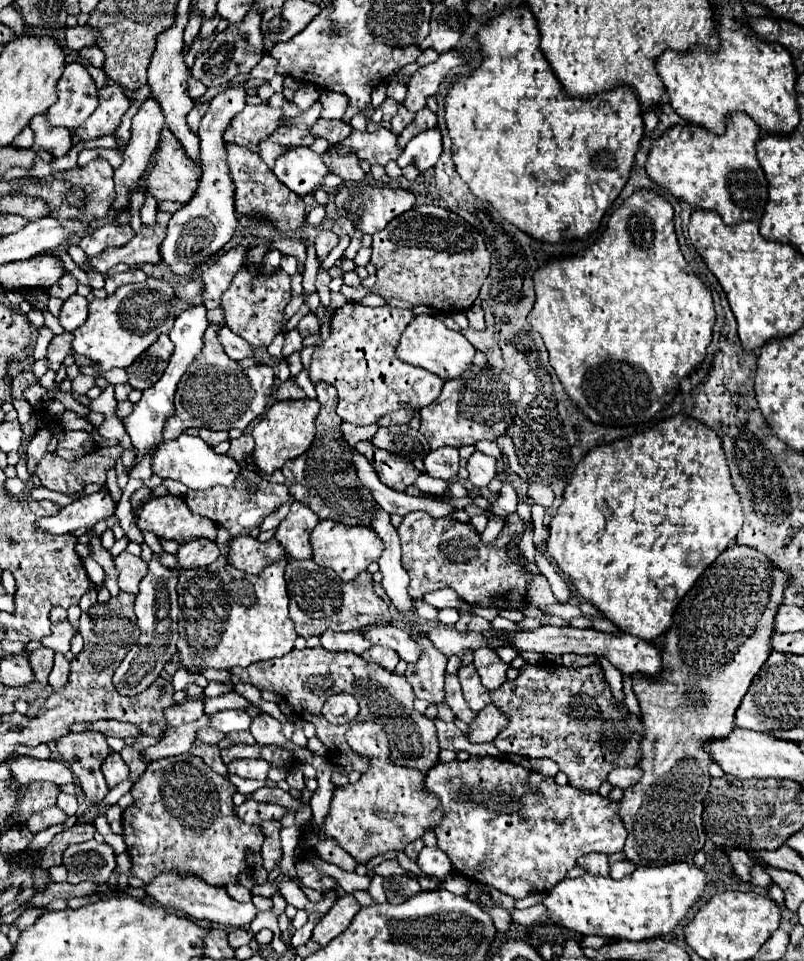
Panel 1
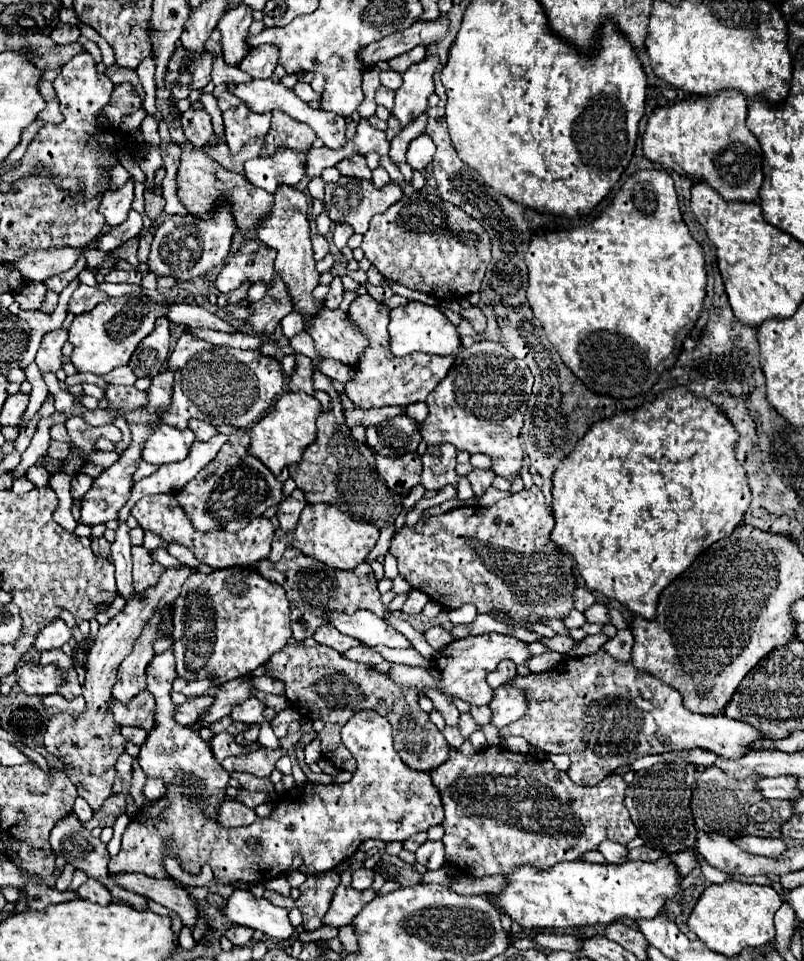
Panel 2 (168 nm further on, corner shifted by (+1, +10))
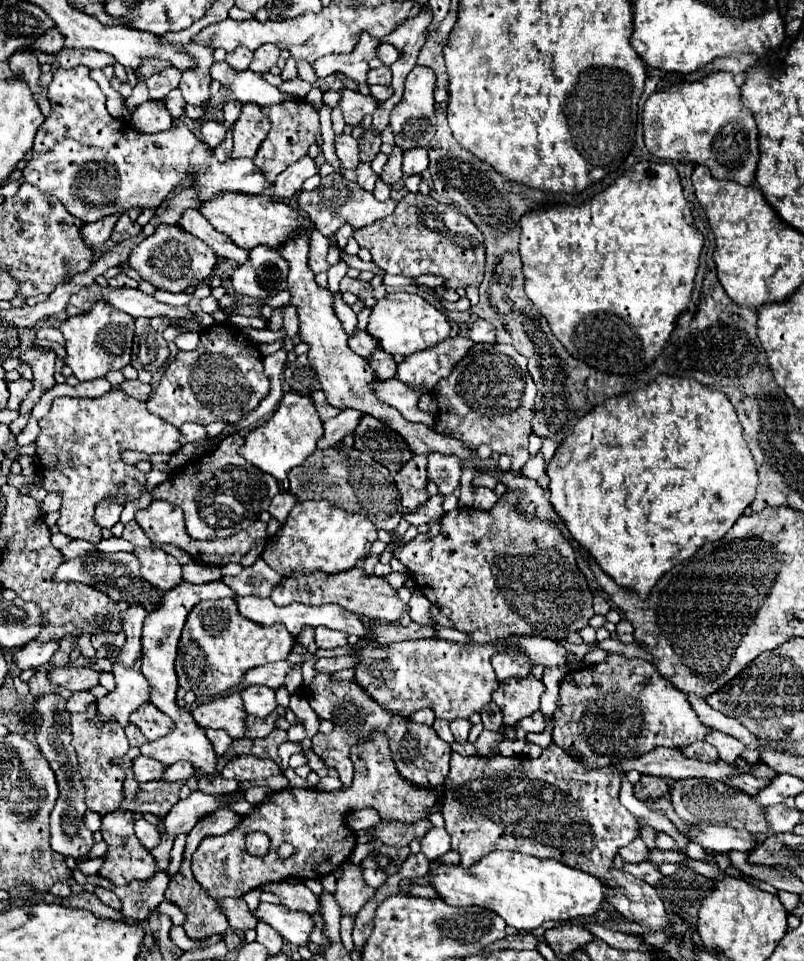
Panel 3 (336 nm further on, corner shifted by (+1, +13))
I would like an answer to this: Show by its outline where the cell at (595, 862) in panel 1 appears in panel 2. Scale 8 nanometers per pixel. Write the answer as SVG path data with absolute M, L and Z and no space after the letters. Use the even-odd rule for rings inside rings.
M602 842L600 844L600 852L604 854L604 858L610 862L610 864L624 864L628 860L628 848L626 844L618 844L618 842Z

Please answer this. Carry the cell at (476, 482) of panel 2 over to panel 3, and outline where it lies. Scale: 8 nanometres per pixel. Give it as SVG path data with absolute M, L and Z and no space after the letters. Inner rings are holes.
M472 485L472 493L474 493L474 507L476 509L490 509L498 501L494 491L488 487L474 487Z

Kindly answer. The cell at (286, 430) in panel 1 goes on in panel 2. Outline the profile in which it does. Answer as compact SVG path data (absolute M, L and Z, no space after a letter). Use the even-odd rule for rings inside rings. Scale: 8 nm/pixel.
M284 392L274 410L250 428L250 454L254 454L274 476L278 476L290 464L302 458L302 452L316 440L316 418L322 414L322 406L314 396L304 392Z

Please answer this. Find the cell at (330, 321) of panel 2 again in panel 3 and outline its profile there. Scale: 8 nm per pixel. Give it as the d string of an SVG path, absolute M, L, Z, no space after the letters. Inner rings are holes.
M376 349L376 351L370 355L368 365L374 369L376 377L380 377L380 379L392 379L392 377L394 377L396 363L394 363L392 355L384 353L382 349Z

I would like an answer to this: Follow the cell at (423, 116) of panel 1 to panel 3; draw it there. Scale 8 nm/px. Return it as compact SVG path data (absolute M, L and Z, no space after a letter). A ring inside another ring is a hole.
M394 145L392 153L390 153L390 157L388 157L388 163L384 165L382 177L384 177L384 181L390 183L390 185L394 185L394 183L402 177L402 153L404 153L404 151L402 151L398 145Z

